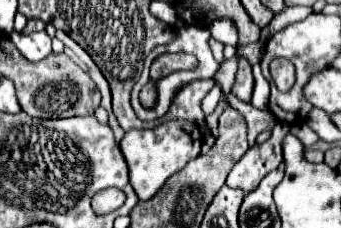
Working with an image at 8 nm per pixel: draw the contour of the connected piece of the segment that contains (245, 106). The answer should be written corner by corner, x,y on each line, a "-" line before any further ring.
225,95
227,103
231,103
243,117
247,117
247,127
249,127
249,145
255,145
255,139
261,131
265,129
273,129
277,119
269,113
269,111
261,111
261,109
255,109
251,103
243,103
239,101
237,97
233,95

